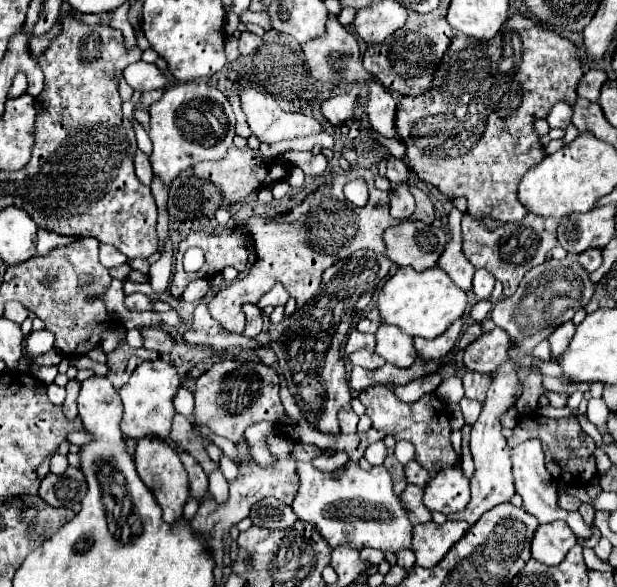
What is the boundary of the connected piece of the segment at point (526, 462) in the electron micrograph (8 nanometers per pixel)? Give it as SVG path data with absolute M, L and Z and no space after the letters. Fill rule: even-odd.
M528 439L520 443L518 447L512 449L512 473L514 473L514 483L516 483L516 493L524 499L524 509L534 515L540 523L552 523L552 521L566 521L570 529L576 533L576 537L588 539L592 535L592 525L586 525L582 515L578 511L564 511L558 507L558 493L556 493L556 481L546 473L544 467L544 457L542 457L542 447L538 439Z

